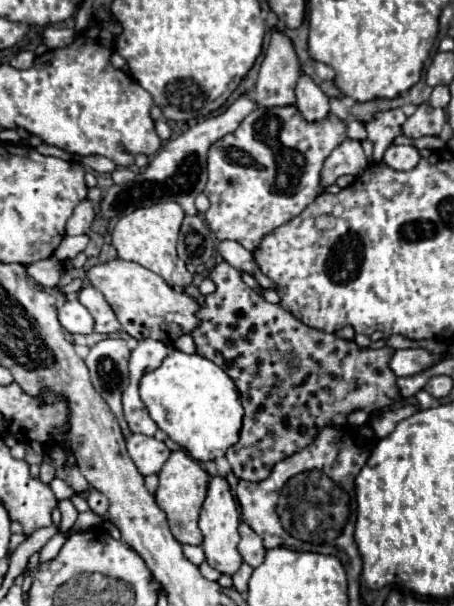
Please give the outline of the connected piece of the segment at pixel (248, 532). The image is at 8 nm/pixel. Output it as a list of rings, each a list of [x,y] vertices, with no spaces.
[[[240,523],[240,545],[238,545],[238,551],[244,559],[244,563],[248,563],[250,567],[258,567],[262,561],[264,561],[264,545],[262,545],[262,539],[250,529],[248,523]]]

